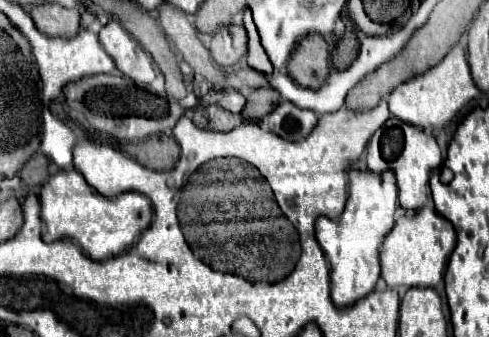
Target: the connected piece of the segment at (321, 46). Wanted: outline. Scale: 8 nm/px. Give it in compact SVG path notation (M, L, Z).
M310 34L294 50L288 62L288 74L300 86L318 90L324 86L330 72L328 56L330 56L330 48L326 40L320 34Z

